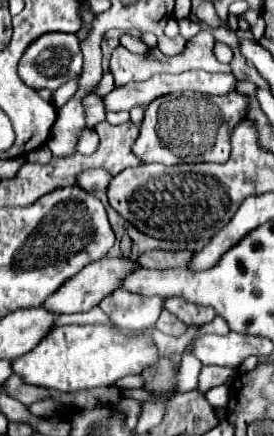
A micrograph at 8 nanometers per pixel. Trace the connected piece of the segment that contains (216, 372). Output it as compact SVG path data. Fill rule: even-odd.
M217 365L203 367L203 373L199 375L199 387L197 387L197 391L207 393L211 387L227 383L237 373L239 373L239 367L217 367Z

